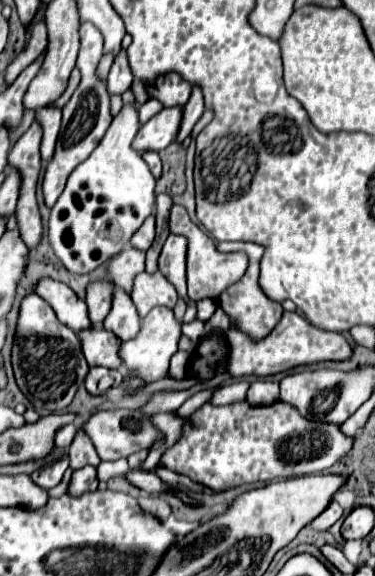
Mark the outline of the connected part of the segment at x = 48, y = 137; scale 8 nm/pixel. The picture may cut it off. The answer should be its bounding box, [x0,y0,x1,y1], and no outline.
[35,106,62,161]

